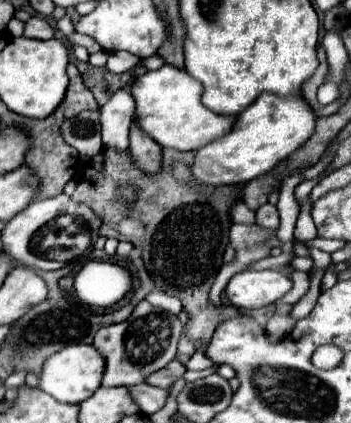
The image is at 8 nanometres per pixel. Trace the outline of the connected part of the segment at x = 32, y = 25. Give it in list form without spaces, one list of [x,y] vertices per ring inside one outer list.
[[[33,16],[25,22],[23,36],[35,38],[35,40],[49,40],[49,38],[53,38],[53,26],[47,20],[43,20],[39,16]]]

